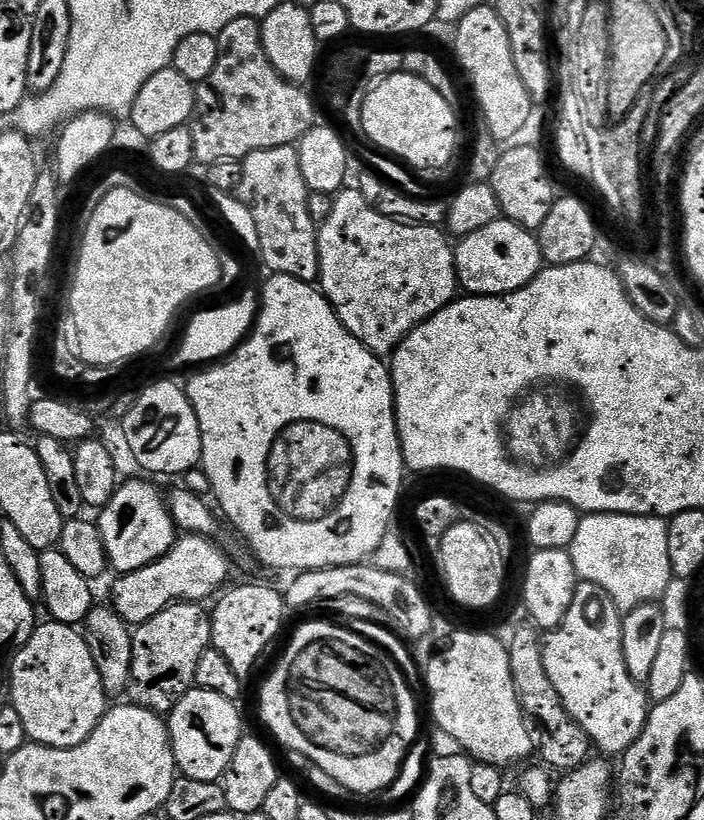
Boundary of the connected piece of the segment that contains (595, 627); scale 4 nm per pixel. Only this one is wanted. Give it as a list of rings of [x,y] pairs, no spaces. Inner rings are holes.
[[[583,582],[577,583],[574,602],[566,610],[566,618],[543,637],[546,675],[554,682],[562,706],[586,730],[588,739],[608,758],[623,757],[624,751],[642,734],[648,721],[650,701],[645,685],[630,678],[626,658],[622,654],[621,609],[602,590]]]

